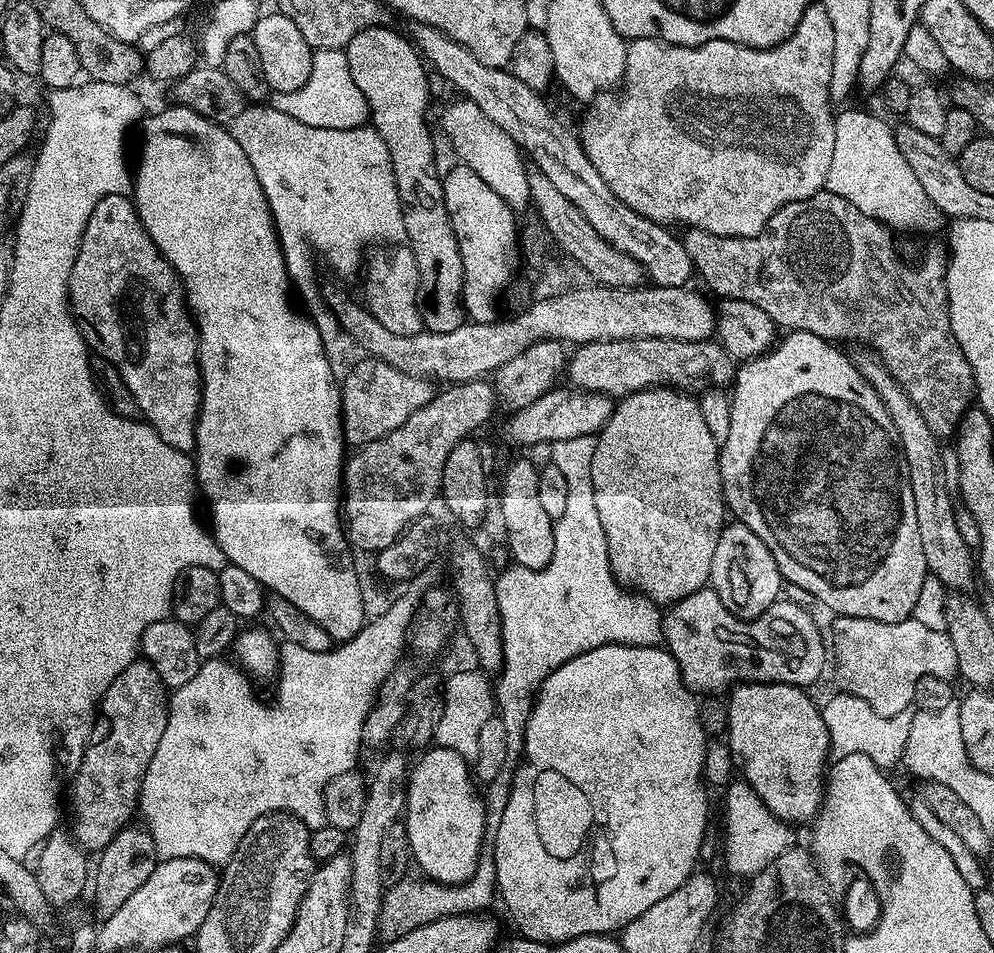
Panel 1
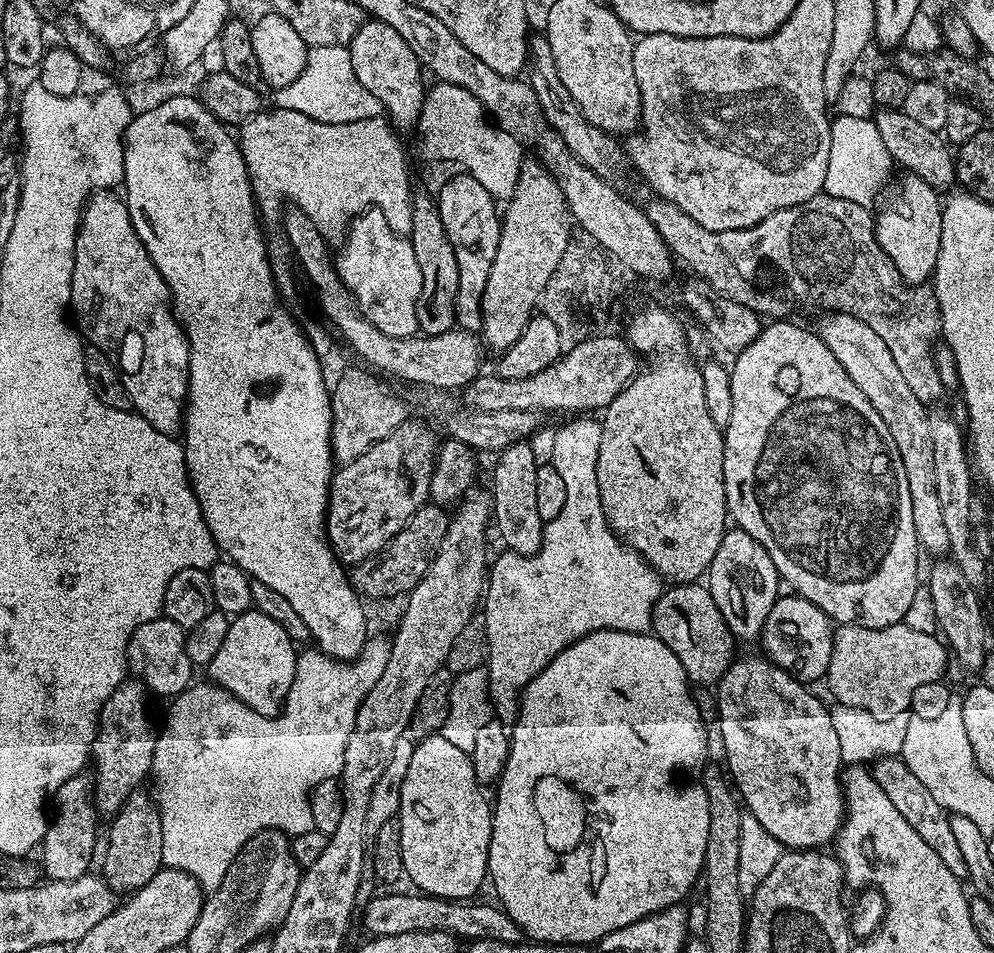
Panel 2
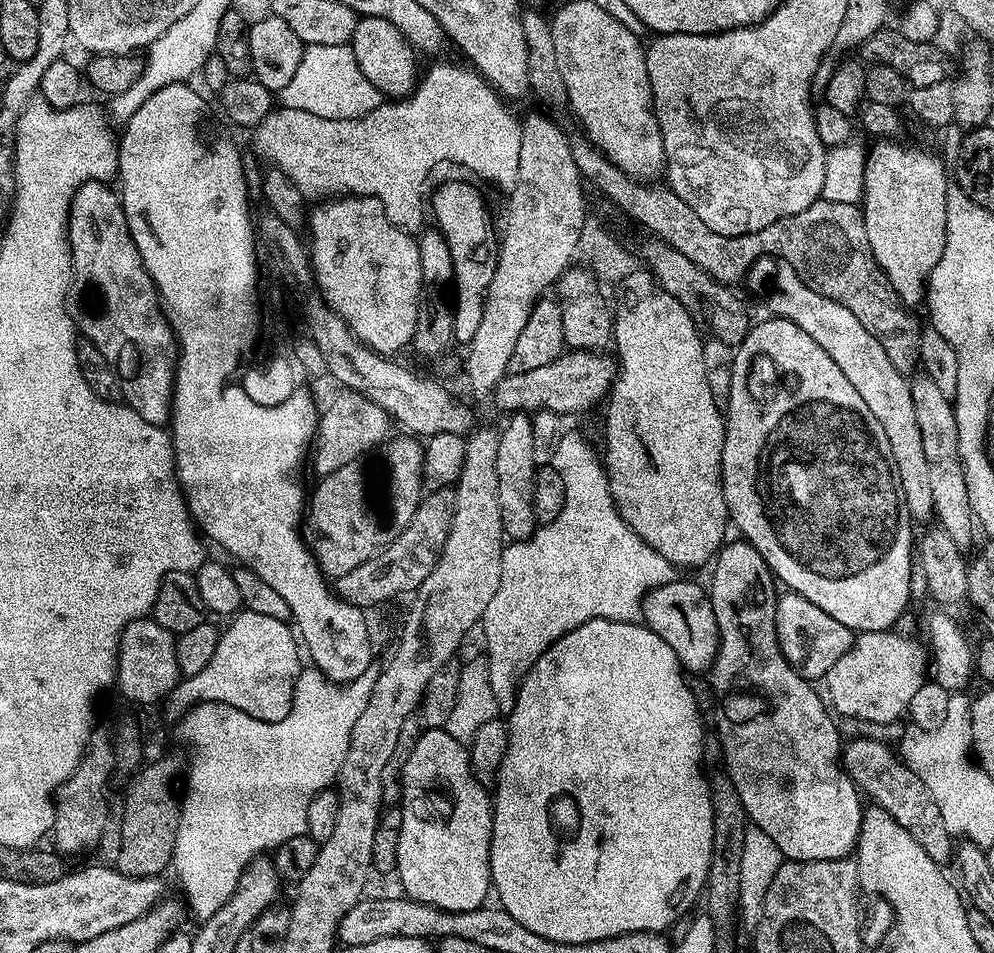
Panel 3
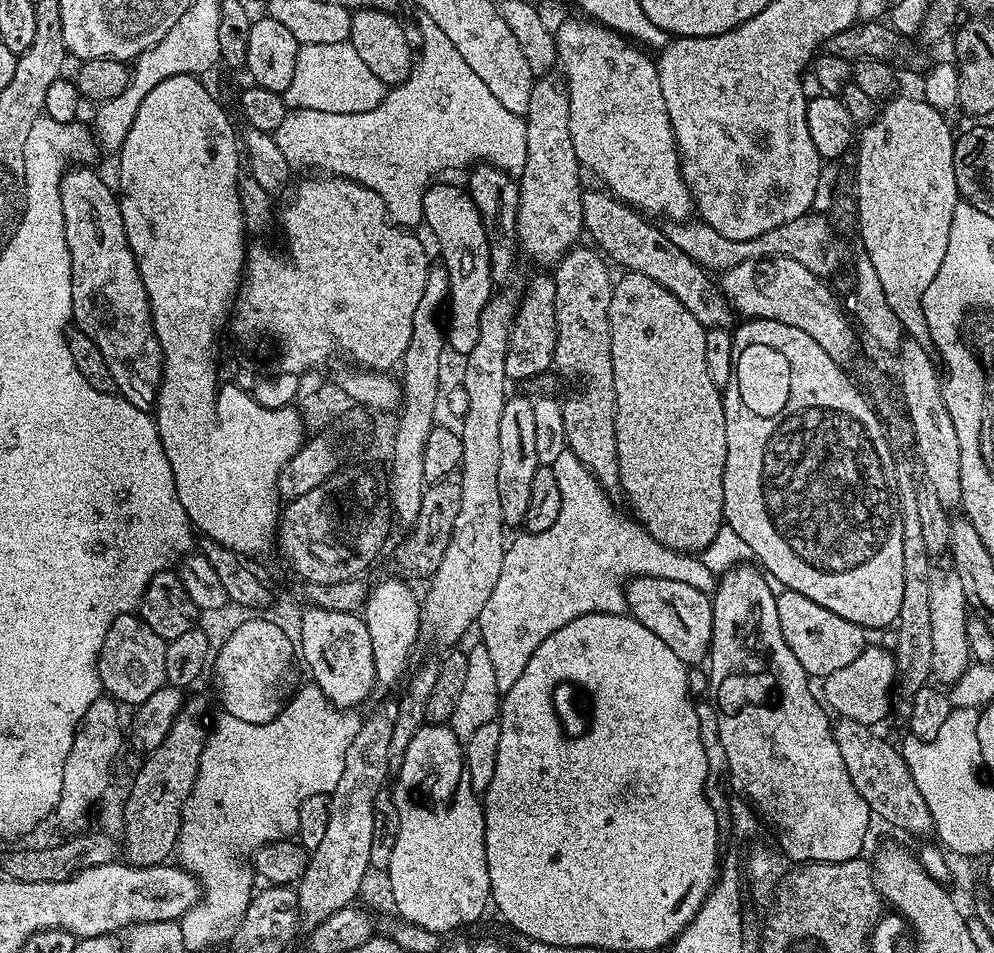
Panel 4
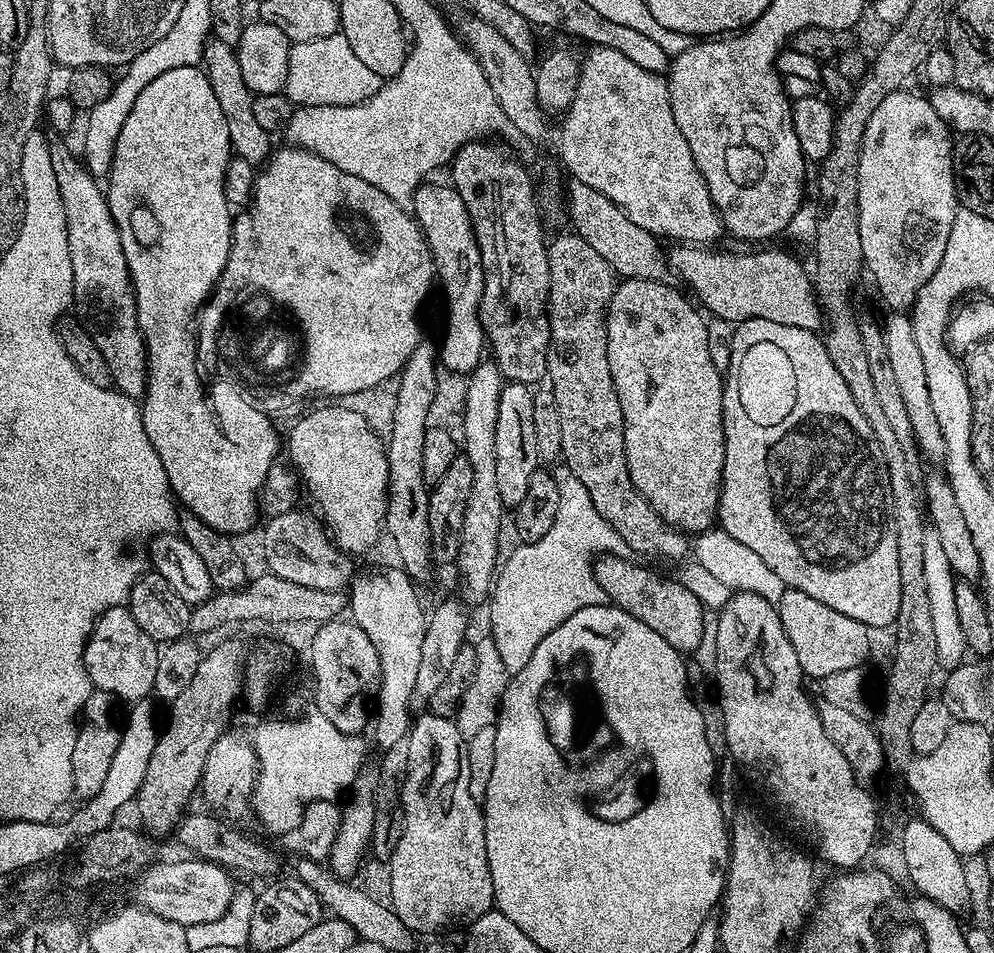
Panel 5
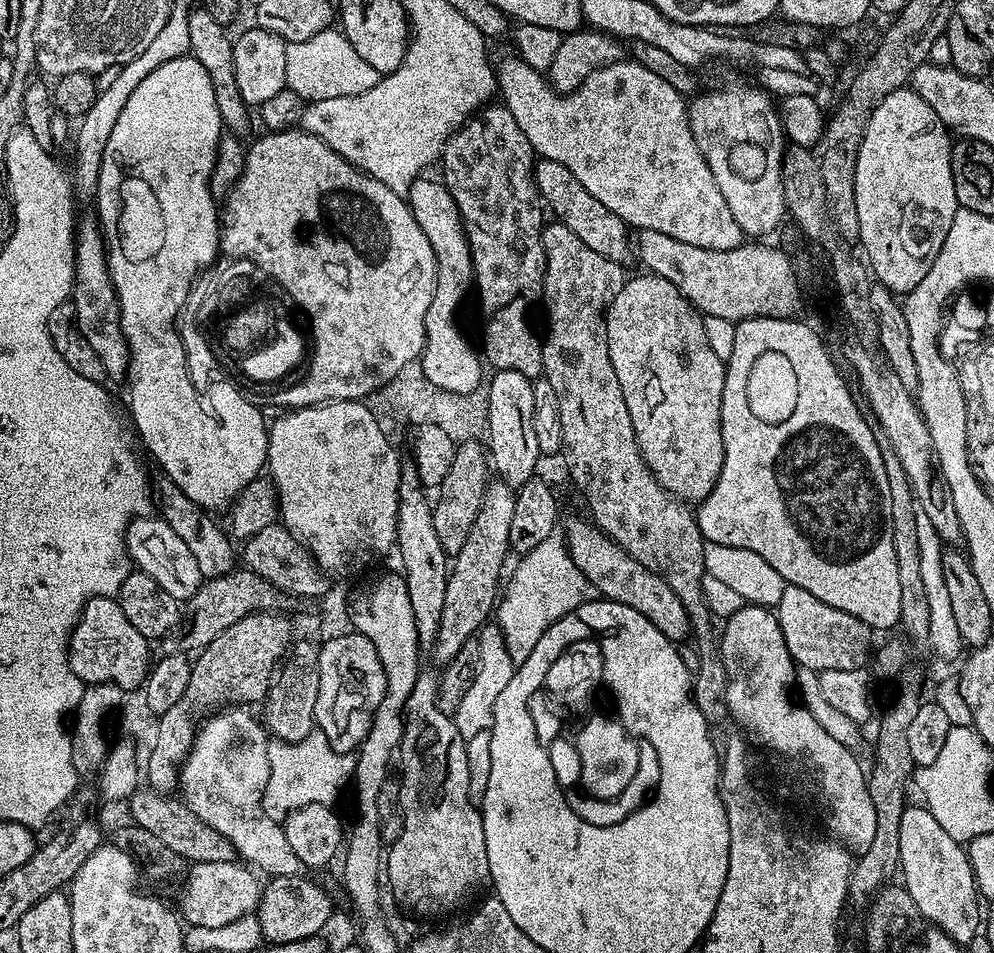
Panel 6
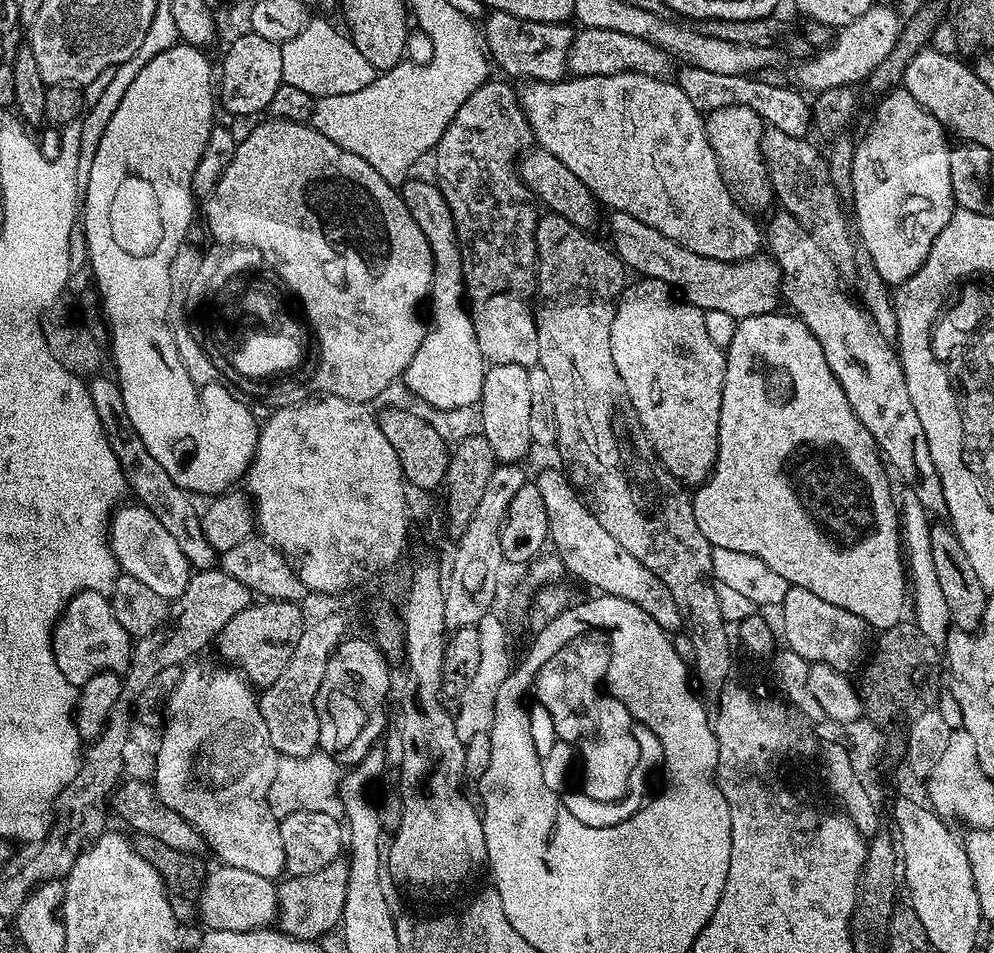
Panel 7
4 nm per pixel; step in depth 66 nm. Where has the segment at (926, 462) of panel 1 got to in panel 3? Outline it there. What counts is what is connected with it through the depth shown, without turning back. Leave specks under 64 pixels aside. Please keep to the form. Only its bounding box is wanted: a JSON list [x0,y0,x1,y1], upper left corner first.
[746,256,934,521]

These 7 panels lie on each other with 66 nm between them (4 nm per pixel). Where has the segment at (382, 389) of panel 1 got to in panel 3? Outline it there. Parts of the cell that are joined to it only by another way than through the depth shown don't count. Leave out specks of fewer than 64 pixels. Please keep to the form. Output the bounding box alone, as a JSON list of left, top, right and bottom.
[310,390,390,477]

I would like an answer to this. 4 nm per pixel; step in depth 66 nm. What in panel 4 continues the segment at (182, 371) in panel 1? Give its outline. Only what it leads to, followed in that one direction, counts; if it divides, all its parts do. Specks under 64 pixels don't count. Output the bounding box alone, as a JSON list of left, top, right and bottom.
[60,166,164,410]

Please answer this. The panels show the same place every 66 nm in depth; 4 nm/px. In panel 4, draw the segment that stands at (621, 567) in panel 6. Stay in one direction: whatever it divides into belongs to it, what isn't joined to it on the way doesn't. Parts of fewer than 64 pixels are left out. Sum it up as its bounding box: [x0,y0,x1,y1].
[626,576,712,665]

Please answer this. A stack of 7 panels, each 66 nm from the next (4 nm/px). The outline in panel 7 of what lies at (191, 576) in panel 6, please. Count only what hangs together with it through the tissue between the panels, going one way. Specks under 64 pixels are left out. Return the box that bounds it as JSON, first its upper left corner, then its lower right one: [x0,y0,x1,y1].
[108,502,190,600]

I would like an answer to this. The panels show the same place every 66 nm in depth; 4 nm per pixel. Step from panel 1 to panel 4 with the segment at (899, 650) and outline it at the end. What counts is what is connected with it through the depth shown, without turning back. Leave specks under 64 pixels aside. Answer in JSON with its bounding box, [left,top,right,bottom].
[822,646,897,726]

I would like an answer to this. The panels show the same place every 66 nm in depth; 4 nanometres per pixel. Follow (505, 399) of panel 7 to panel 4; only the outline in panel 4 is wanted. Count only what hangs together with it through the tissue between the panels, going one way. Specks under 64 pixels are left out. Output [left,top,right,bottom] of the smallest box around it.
[498,395,541,525]

